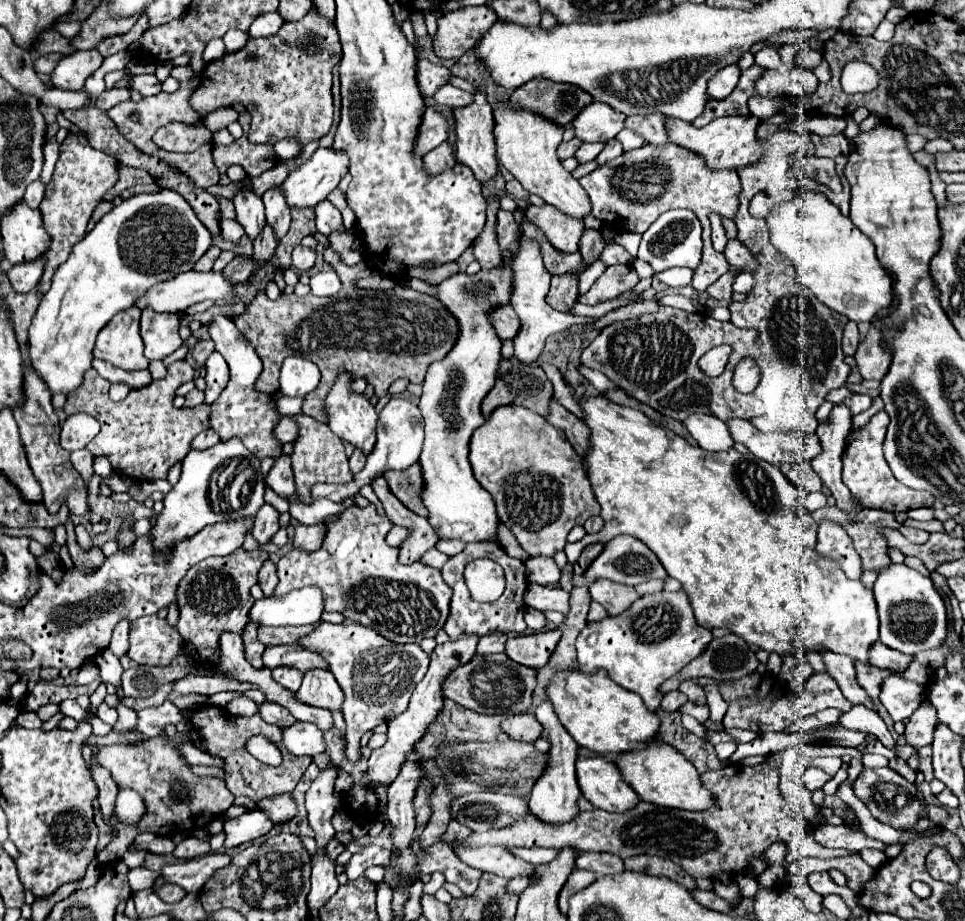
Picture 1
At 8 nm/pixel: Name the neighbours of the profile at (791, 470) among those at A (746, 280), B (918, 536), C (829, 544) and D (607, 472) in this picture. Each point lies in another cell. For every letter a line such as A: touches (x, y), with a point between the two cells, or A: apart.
A: apart
B: apart
C: apart
D: touches (791, 481)

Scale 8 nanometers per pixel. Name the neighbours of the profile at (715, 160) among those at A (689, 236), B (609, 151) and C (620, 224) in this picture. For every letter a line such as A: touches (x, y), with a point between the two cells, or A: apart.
A: apart
B: apart
C: touches (700, 158)

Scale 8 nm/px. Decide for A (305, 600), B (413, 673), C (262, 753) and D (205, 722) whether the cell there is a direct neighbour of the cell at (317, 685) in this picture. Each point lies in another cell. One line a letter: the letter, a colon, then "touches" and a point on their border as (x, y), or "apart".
A: apart
B: touches (339, 687)
C: apart
D: apart

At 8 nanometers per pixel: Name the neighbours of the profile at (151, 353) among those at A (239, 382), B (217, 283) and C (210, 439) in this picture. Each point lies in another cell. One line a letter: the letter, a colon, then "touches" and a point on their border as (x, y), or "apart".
A: apart
B: touches (158, 312)
C: apart

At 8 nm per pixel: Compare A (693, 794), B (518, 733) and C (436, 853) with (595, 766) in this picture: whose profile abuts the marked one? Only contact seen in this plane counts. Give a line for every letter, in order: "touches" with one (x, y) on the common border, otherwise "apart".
A: touches (627, 782)
B: apart
C: apart

